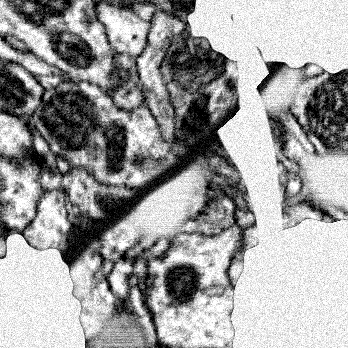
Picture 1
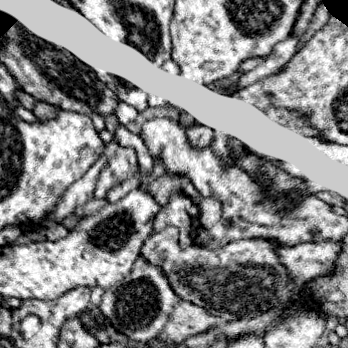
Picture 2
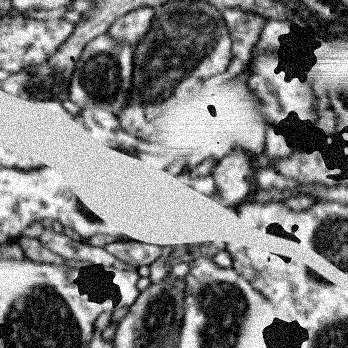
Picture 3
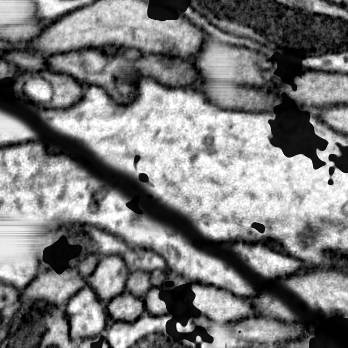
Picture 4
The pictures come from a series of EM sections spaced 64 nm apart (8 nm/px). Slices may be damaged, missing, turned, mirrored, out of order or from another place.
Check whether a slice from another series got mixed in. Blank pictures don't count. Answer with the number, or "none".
4

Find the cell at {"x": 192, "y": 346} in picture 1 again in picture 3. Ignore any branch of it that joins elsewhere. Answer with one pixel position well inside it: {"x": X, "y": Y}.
{"x": 233, "y": 333}

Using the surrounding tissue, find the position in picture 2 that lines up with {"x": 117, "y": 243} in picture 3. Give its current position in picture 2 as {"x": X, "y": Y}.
{"x": 114, "y": 192}

